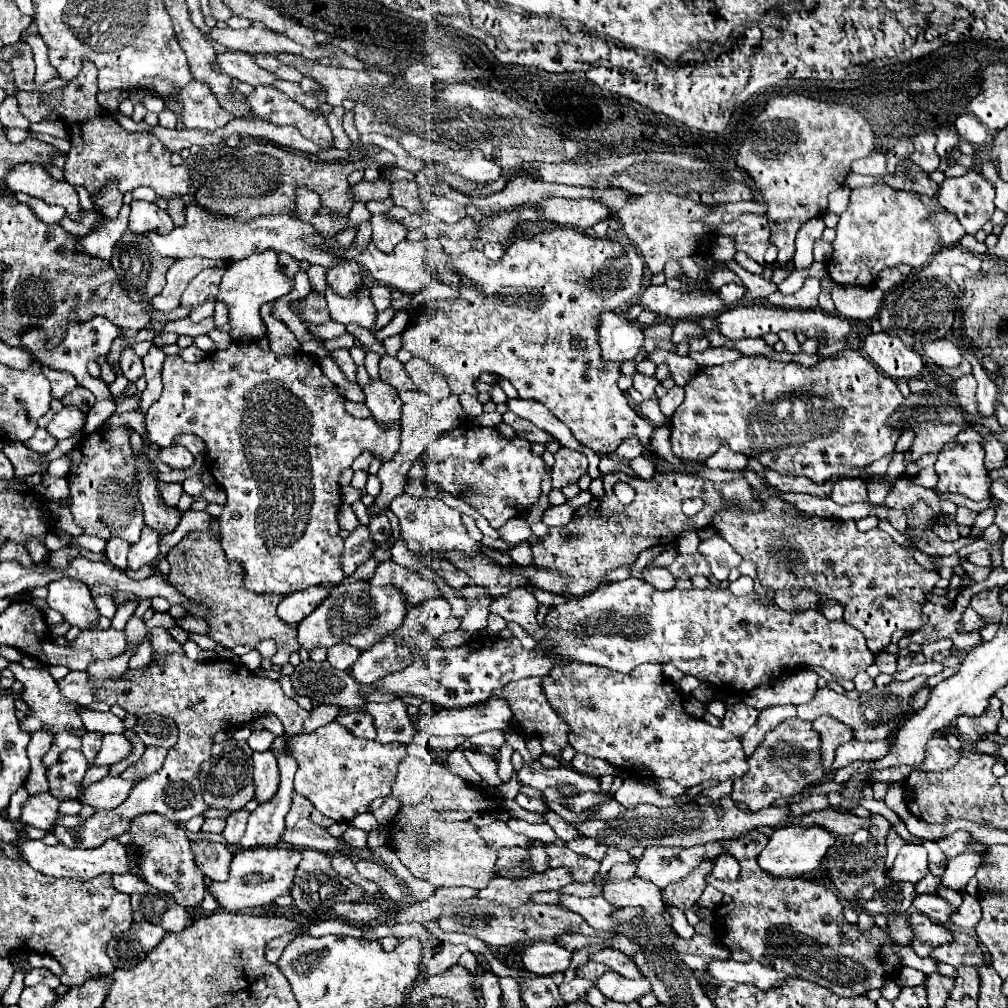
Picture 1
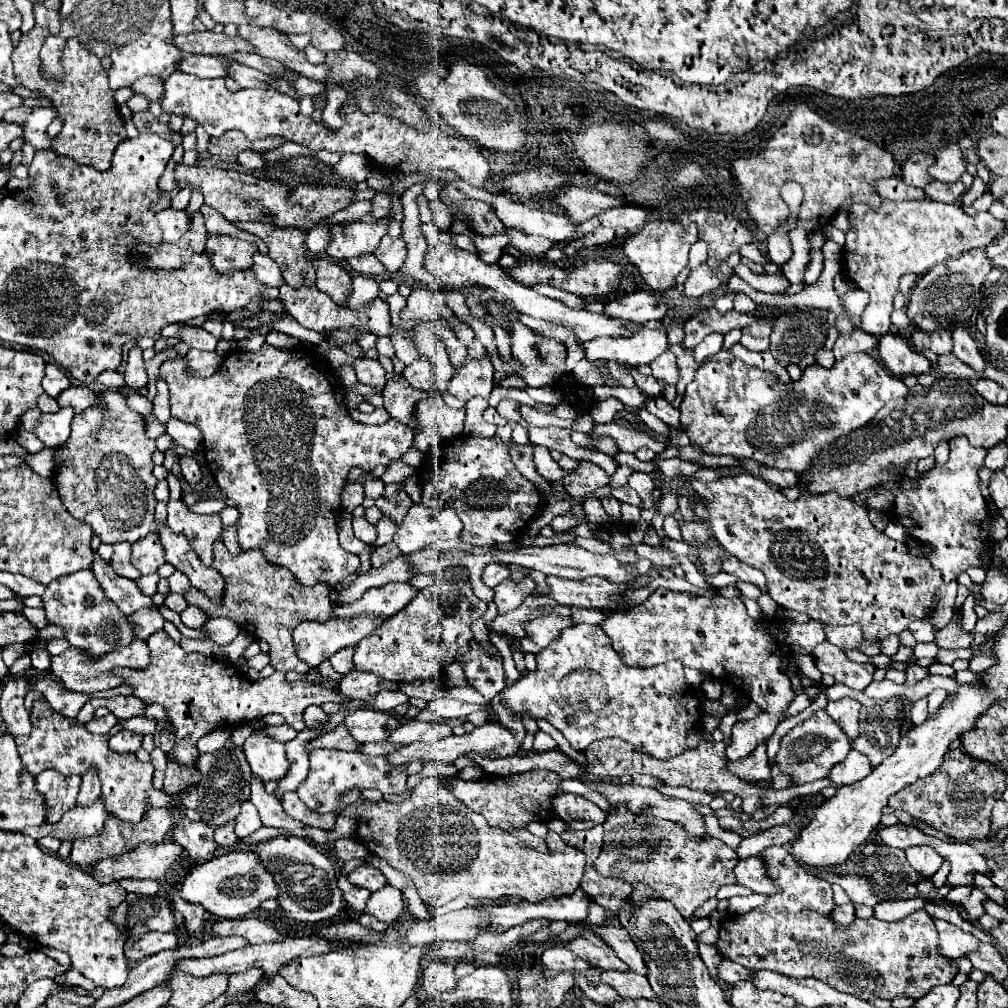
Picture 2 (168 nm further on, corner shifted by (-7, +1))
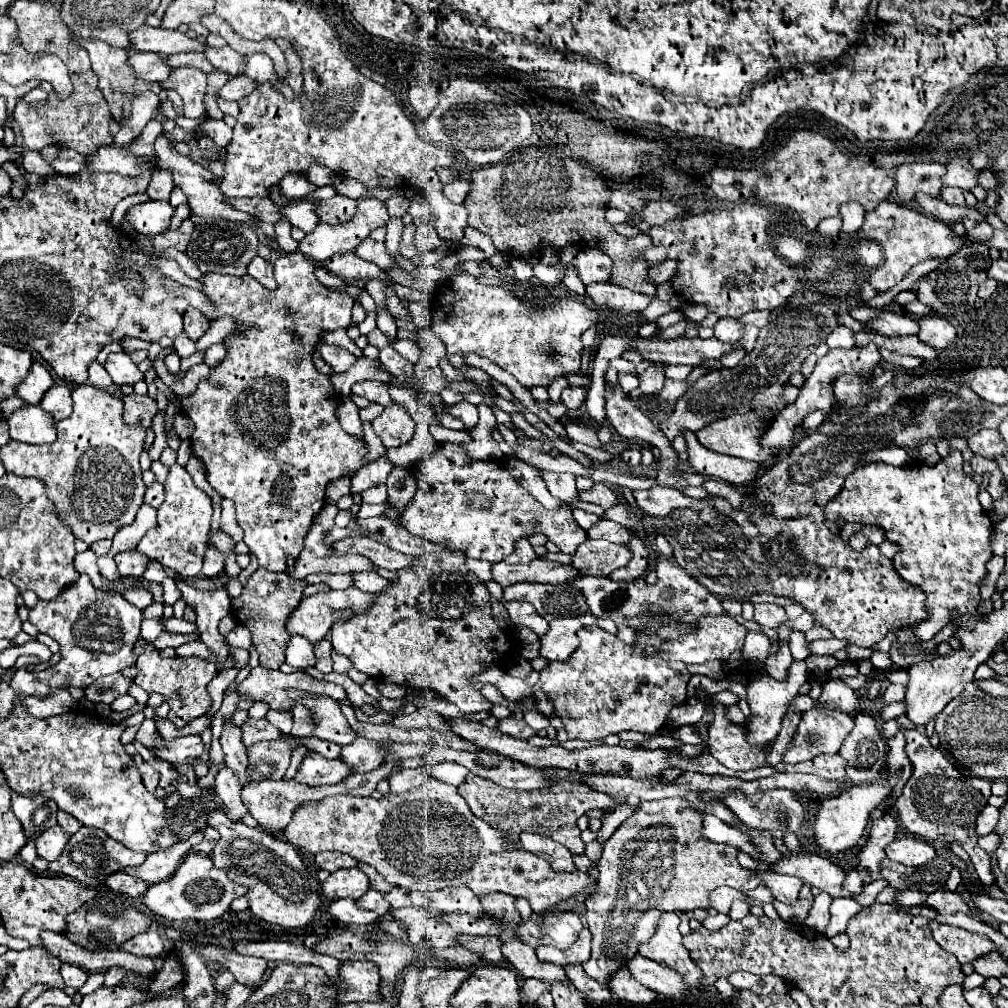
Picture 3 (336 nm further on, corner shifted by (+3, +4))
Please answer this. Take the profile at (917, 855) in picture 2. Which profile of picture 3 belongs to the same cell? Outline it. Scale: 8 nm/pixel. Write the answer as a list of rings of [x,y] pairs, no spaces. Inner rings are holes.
[[[898,838],[886,846],[886,856],[906,866],[922,866],[936,856],[936,850],[920,838]]]

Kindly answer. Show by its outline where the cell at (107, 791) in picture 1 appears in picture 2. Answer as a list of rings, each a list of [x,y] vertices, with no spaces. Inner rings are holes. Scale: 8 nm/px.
[[[98,799],[90,807],[74,807],[56,825],[46,823],[42,827],[28,827],[24,833],[28,833],[36,841],[46,837],[46,835],[56,837],[62,843],[64,841],[76,841],[82,837],[86,839],[86,837],[96,835],[102,829],[106,819],[108,819],[108,813],[104,809],[104,803]]]

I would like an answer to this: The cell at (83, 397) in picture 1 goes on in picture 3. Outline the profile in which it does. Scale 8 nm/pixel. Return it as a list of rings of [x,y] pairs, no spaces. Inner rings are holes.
[[[52,386],[44,394],[40,408],[48,410],[56,422],[64,420],[72,412],[72,390],[68,386]]]

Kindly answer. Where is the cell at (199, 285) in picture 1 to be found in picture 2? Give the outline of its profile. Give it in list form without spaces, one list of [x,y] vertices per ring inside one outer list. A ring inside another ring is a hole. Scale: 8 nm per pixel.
[[[208,235],[206,253],[216,271],[226,273],[232,269],[250,269],[252,255],[258,251],[256,243],[242,241],[230,235]]]

